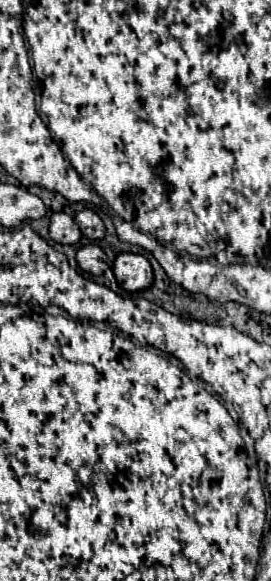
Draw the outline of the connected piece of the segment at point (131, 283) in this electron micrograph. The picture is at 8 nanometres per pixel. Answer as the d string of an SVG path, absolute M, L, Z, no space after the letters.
M120 253L116 257L114 275L116 275L120 287L128 293L148 289L154 281L148 259L144 255L134 255L134 253Z

